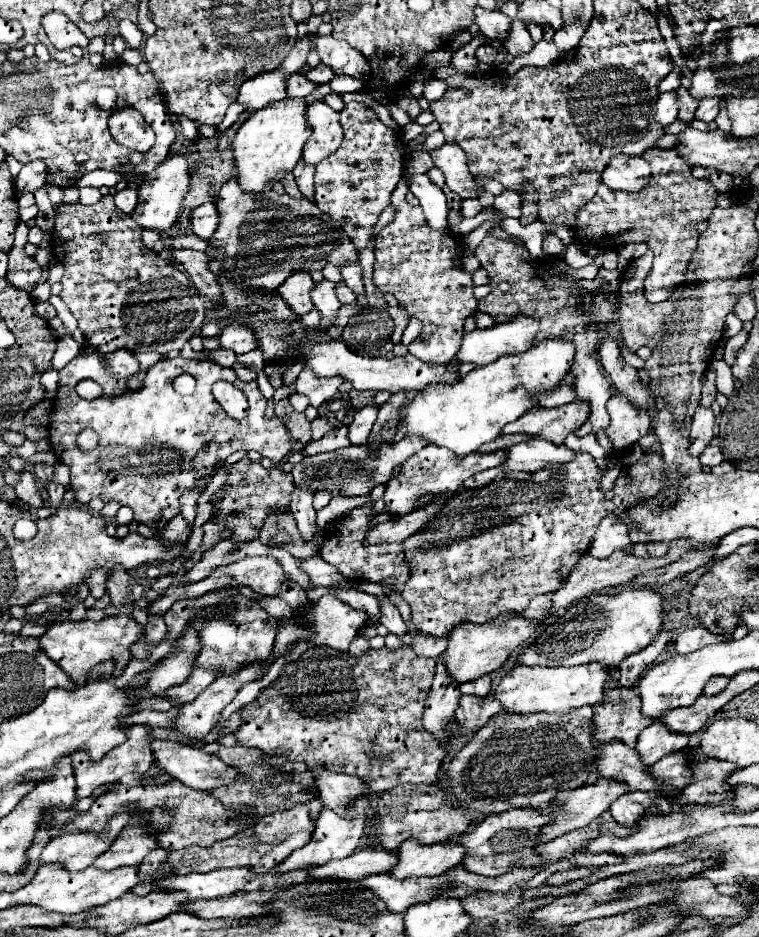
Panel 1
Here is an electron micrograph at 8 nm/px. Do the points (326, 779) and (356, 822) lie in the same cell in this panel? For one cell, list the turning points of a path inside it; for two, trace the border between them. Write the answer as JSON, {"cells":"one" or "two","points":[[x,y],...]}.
{"cells":"two","points":[[323,808],[333,810],[336,814],[339,814],[339,817],[347,817],[347,809],[350,809],[352,802],[356,798],[360,796],[373,796]]}

